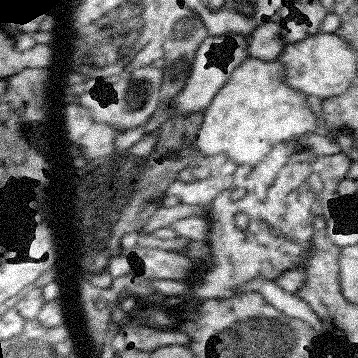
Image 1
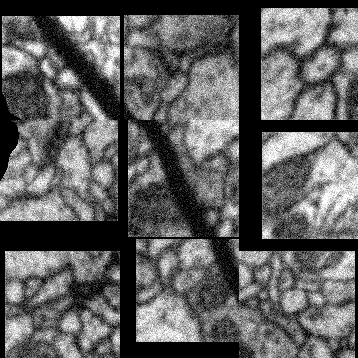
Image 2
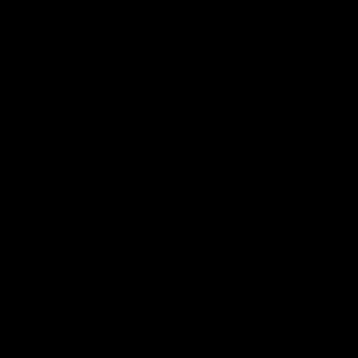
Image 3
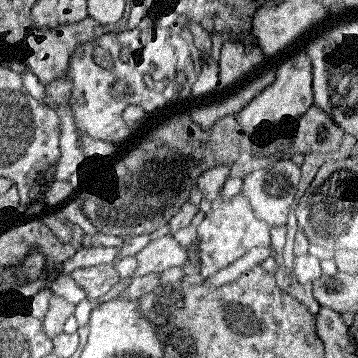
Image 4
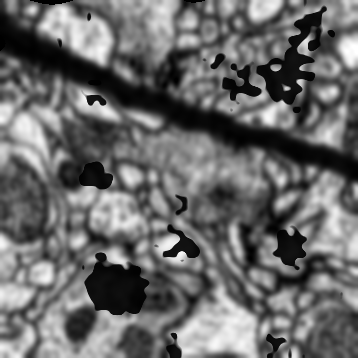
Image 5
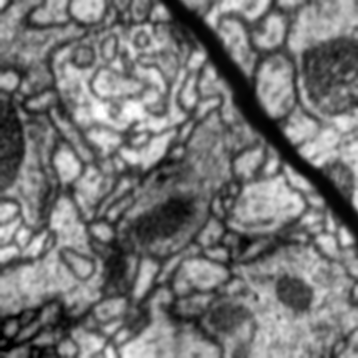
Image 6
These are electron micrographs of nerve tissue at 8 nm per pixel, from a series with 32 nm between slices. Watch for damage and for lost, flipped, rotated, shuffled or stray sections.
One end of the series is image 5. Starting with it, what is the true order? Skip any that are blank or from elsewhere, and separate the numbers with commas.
5, 6, 2, 4, 1

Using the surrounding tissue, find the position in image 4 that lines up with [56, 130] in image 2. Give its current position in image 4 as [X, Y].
[44, 174]

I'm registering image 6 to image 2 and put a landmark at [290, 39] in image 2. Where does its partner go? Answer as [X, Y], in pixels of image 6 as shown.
[236, 9]

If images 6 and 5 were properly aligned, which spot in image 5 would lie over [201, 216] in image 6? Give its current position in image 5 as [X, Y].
[168, 187]

